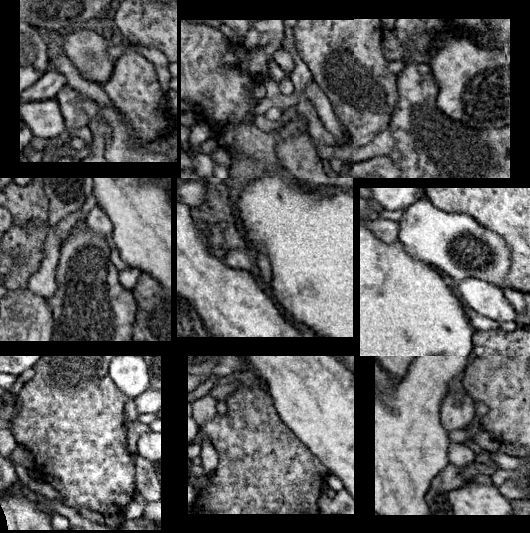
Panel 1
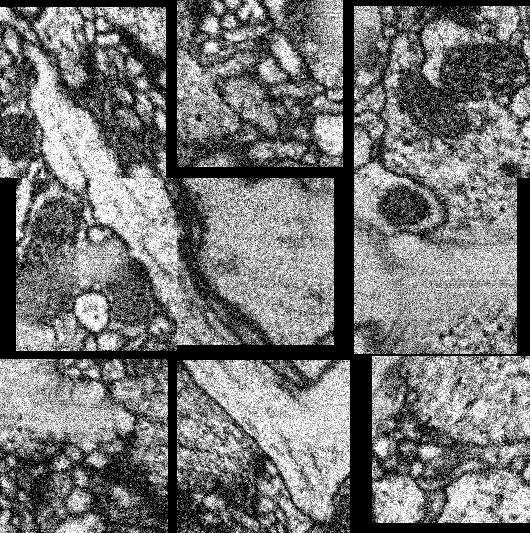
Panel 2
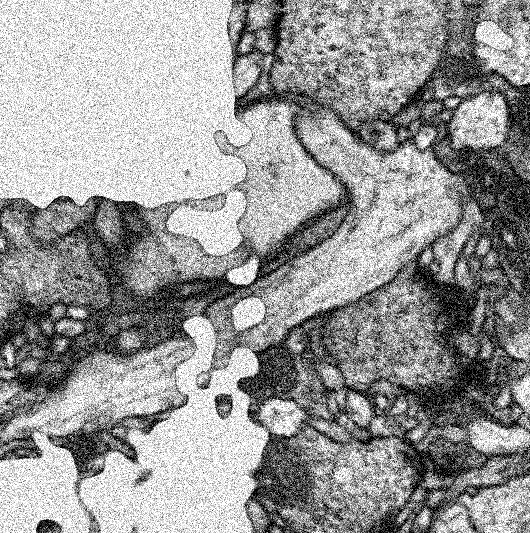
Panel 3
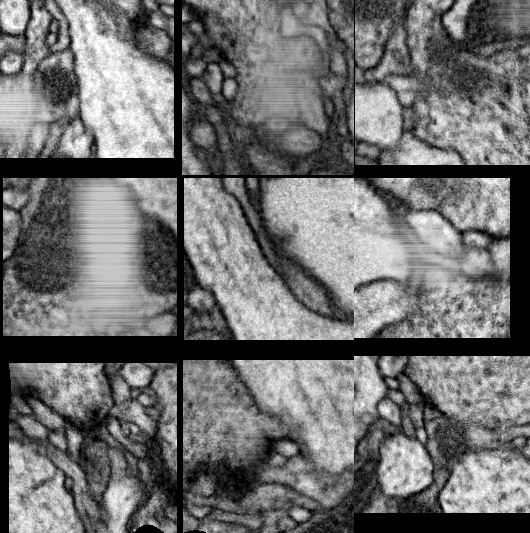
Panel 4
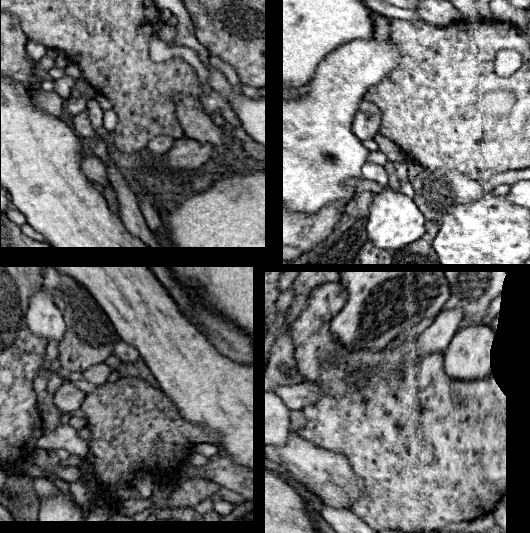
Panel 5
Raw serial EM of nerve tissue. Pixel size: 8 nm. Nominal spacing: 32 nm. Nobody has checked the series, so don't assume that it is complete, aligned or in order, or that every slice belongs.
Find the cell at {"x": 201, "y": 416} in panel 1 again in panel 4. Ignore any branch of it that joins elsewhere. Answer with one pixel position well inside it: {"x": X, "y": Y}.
{"x": 163, "y": 326}

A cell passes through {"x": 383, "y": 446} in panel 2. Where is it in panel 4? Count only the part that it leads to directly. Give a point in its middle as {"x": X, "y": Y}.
{"x": 387, "y": 410}

